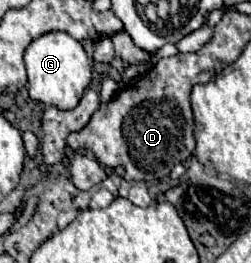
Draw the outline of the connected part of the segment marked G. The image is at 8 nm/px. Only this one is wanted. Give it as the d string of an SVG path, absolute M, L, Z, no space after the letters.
M51 31L31 41L25 49L25 67L29 77L29 97L59 109L73 109L91 83L91 65L83 45L63 31Z

